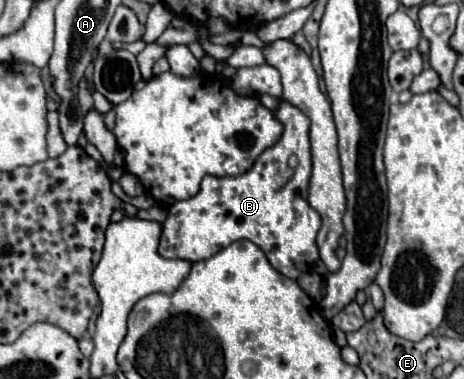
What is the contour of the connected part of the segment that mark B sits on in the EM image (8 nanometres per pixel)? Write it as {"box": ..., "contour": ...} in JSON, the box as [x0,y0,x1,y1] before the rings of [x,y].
{"box":[157,101,321,279],"contour":[[[285,101],[275,115],[285,127],[283,137],[265,149],[247,173],[237,177],[207,175],[195,197],[175,201],[169,207],[167,219],[161,223],[157,249],[161,257],[195,263],[213,257],[233,241],[247,239],[265,253],[275,271],[289,279],[297,279],[315,265],[319,259],[315,235],[321,229],[321,217],[307,203],[311,175],[309,117]]]}

